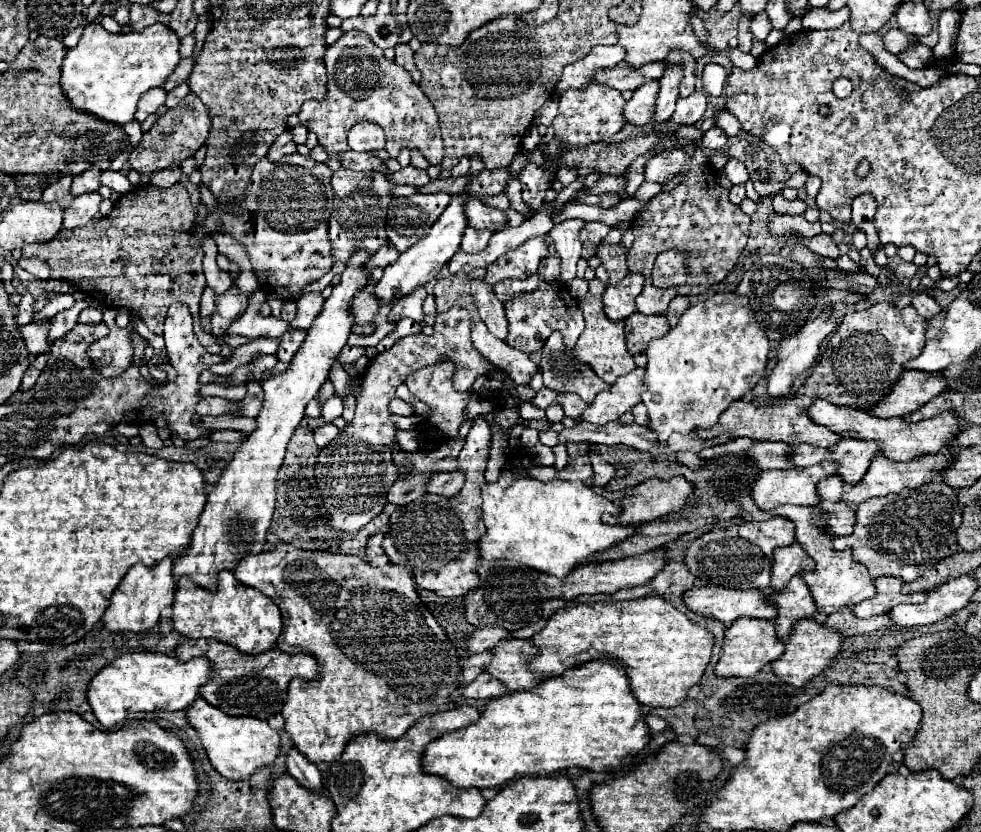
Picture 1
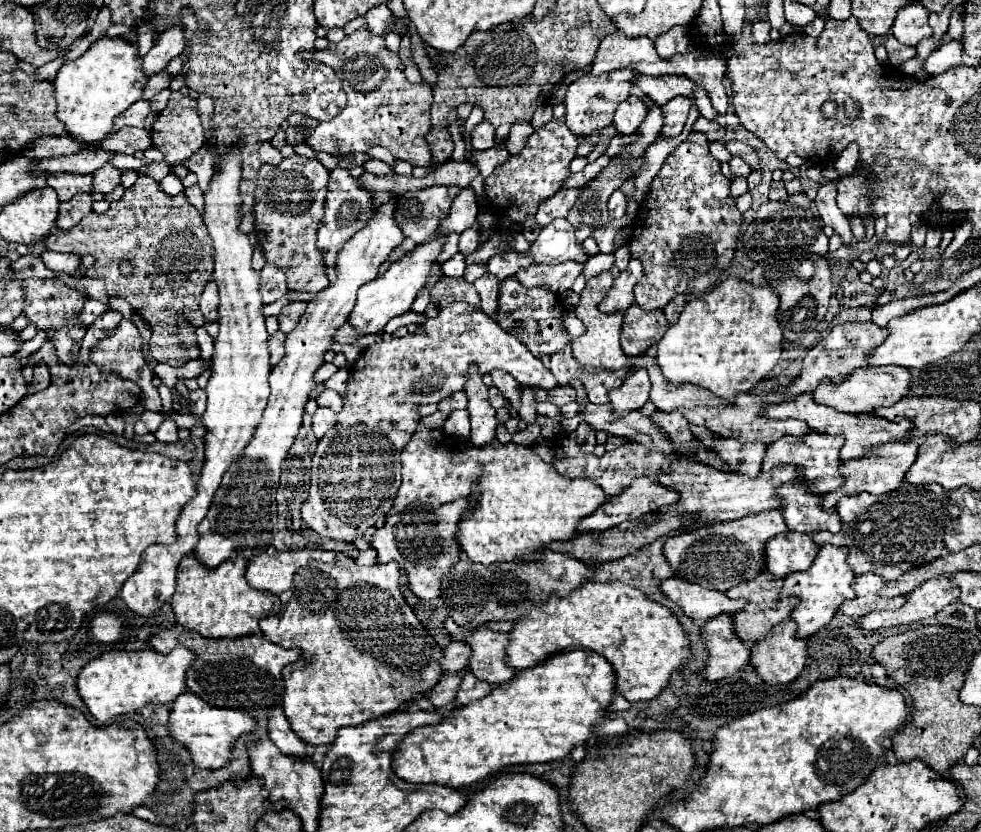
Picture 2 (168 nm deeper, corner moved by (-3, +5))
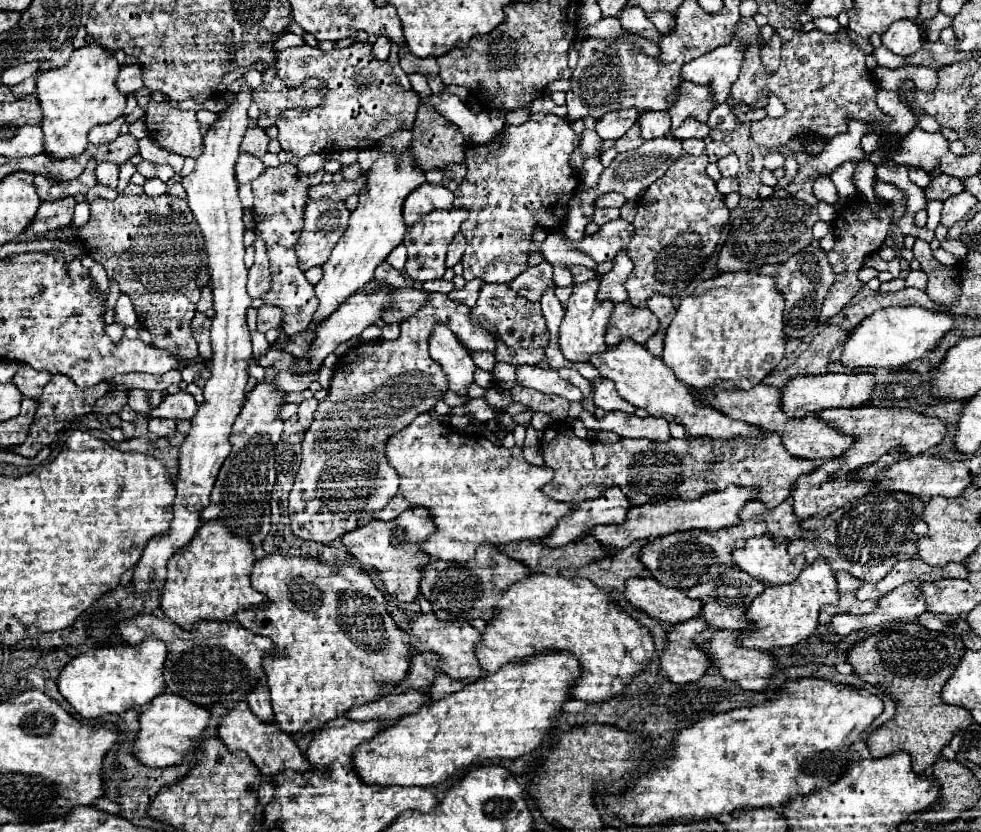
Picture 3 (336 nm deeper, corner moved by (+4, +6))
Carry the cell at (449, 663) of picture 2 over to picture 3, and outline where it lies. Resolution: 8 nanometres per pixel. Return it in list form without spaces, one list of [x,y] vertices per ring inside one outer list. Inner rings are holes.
[[[416,653],[410,661],[408,675],[400,681],[400,691],[408,691],[408,689],[420,691],[422,687],[428,687],[434,681],[434,677],[440,673],[438,669],[434,669],[434,661],[436,655],[422,655],[420,659],[420,653]]]

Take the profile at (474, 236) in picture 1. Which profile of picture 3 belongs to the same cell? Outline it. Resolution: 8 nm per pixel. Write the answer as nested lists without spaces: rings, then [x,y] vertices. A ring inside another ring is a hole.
[[[456,233],[454,241],[450,243],[448,253],[446,253],[446,267],[454,267],[462,259],[464,249],[466,249],[466,239],[464,239],[462,233]]]

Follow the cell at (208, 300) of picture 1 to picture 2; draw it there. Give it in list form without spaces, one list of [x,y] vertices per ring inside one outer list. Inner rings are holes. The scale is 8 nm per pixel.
[[[209,282],[201,294],[201,312],[207,322],[217,322],[219,320],[219,290],[215,282]]]

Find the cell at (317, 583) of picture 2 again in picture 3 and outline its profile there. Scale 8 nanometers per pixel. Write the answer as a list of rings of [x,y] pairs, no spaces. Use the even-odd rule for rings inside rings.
[[[266,555],[254,563],[250,579],[252,587],[268,597],[267,609],[256,611],[257,616],[251,609],[240,610],[236,618],[245,629],[272,639],[278,649],[276,655],[262,659],[262,667],[268,677],[274,719],[282,731],[294,737],[318,733],[330,719],[344,715],[350,707],[398,691],[398,683],[410,667],[410,645],[404,641],[404,631],[386,613],[386,597],[368,573],[350,565],[328,567],[316,559]]]

